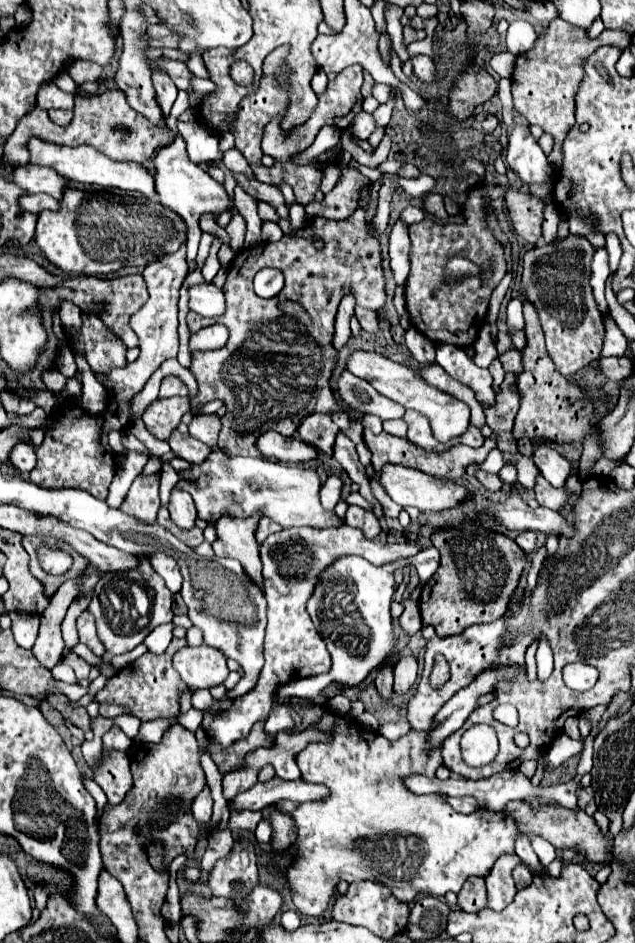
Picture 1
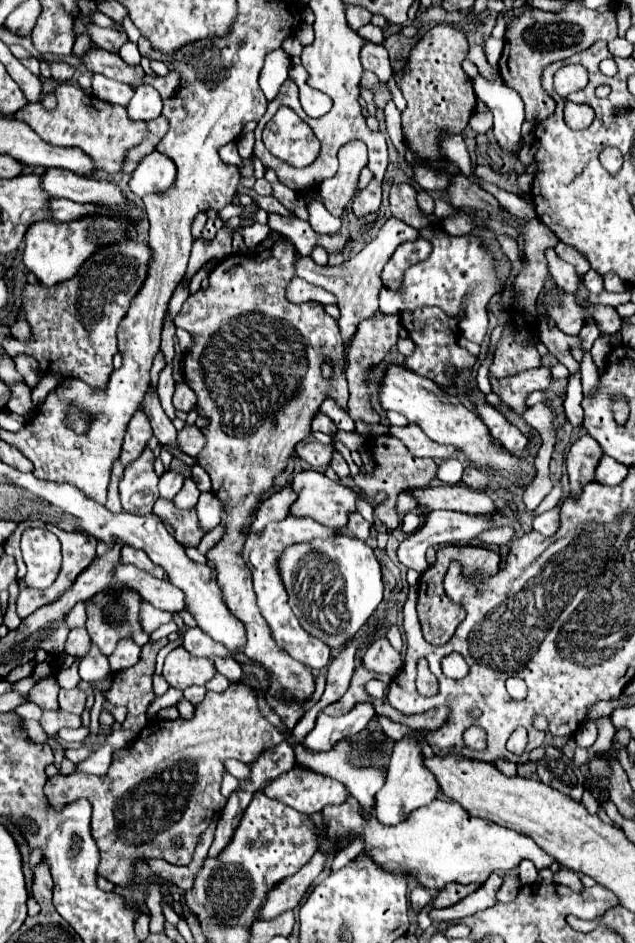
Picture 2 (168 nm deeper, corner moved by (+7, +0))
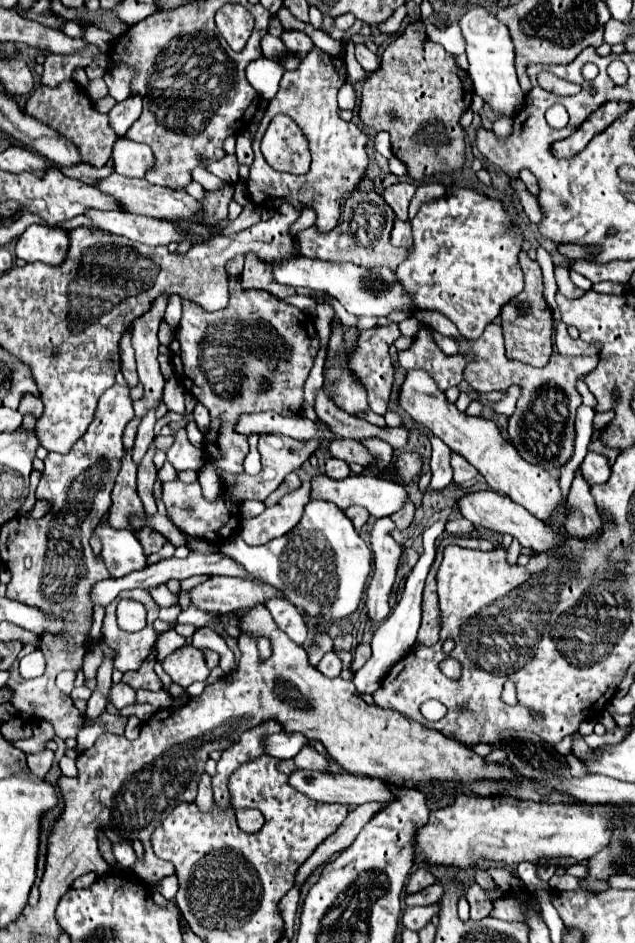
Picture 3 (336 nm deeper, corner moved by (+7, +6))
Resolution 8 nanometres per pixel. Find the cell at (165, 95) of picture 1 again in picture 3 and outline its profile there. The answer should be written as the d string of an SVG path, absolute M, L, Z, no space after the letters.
M129 97L121 103L115 103L115 107L107 113L109 117L109 125L111 129L123 137L125 131L129 129L129 125L139 119L139 109L141 109L141 97Z

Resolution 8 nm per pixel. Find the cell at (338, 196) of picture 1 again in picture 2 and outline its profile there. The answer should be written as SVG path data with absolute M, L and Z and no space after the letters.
M351 139L339 149L339 171L325 179L319 187L319 195L327 211L341 217L349 201L359 191L359 173L367 165L367 145L361 139Z

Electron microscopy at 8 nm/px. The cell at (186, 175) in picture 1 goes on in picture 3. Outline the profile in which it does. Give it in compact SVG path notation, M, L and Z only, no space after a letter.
M119 137L113 145L111 159L115 173L123 177L145 177L145 171L151 165L151 149L143 143Z

